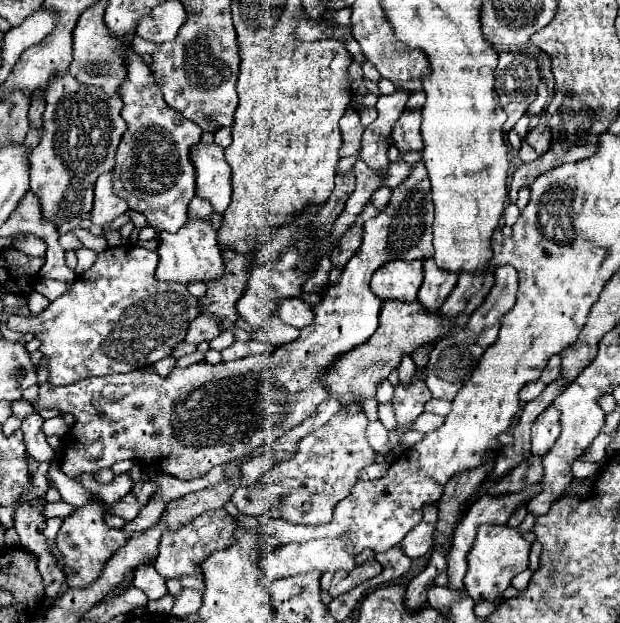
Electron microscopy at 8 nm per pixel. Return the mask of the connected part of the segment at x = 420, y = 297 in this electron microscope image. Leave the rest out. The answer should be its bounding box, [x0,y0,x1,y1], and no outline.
[417,258,457,312]

